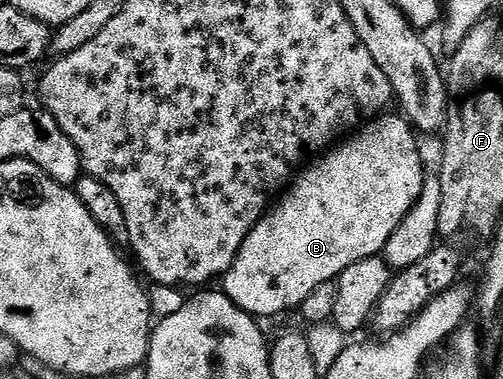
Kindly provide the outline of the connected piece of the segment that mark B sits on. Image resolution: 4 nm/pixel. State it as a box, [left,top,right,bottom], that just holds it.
[223,114,426,317]

